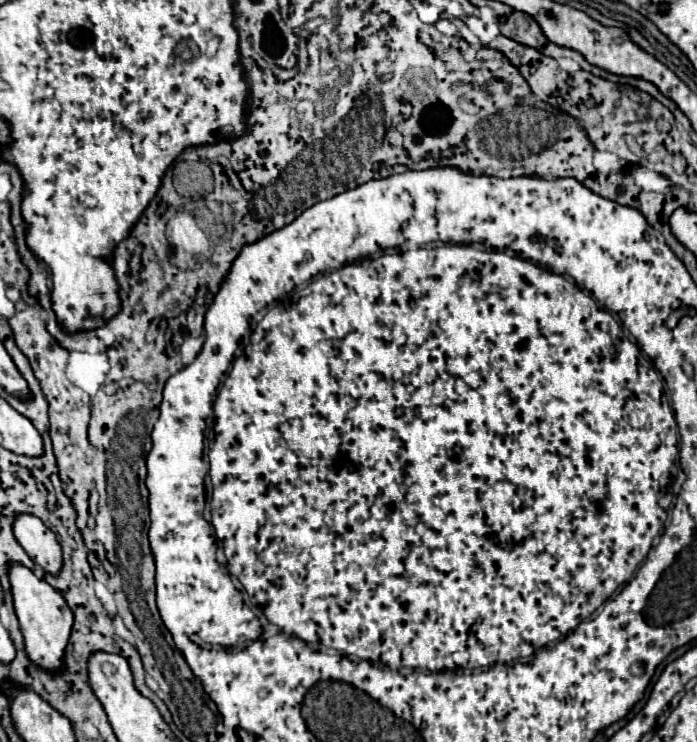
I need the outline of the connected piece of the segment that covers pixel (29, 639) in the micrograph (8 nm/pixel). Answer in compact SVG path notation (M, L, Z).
M10 564L8 580L12 586L14 610L20 620L20 630L24 634L28 658L46 670L60 670L62 668L62 654L68 644L70 628L74 622L66 600L44 578L36 576L30 568L26 568L22 564Z

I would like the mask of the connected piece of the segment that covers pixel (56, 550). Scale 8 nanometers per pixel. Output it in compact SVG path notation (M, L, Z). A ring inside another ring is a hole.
M14 516L14 536L26 554L50 574L58 574L62 568L62 550L56 534L36 516Z

